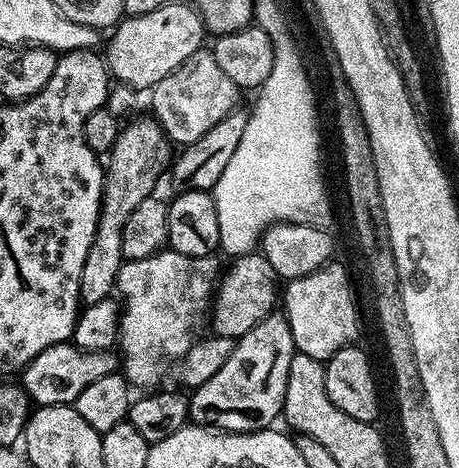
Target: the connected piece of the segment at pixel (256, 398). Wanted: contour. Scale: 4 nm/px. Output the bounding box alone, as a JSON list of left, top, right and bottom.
[187,313,296,434]

